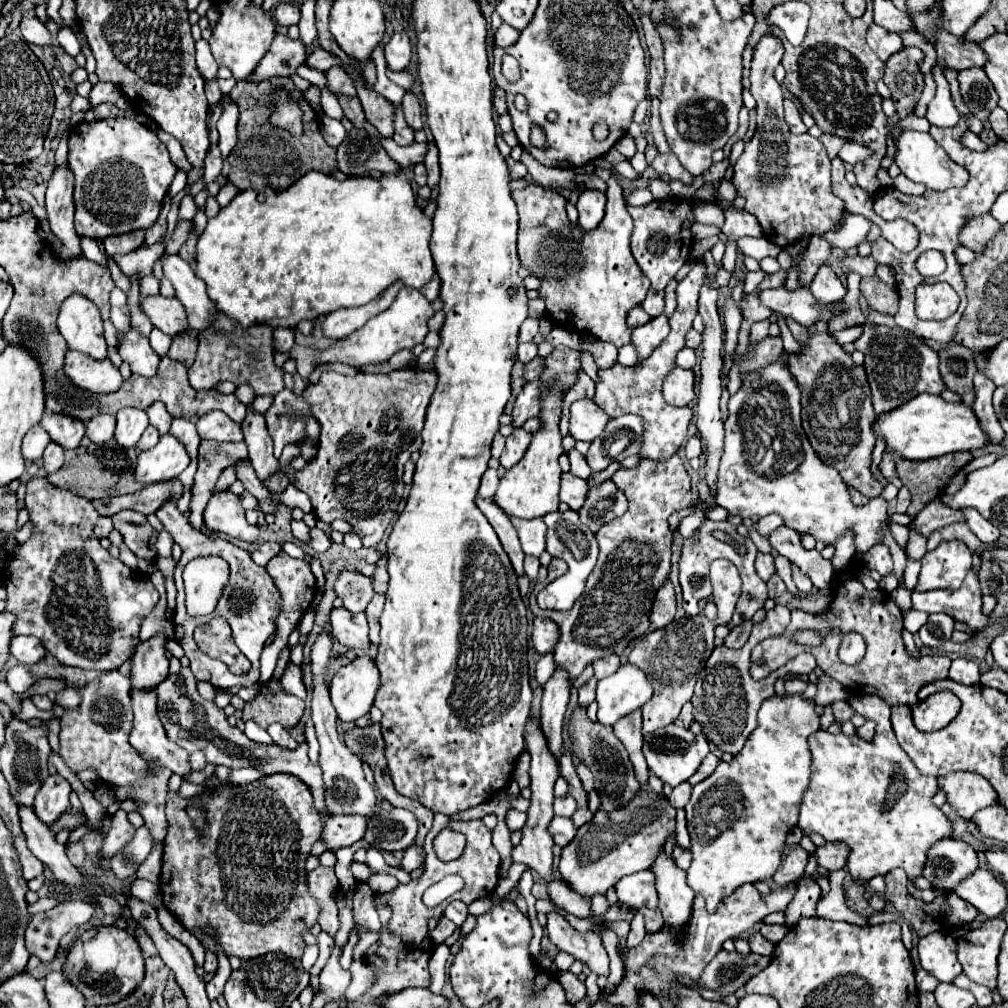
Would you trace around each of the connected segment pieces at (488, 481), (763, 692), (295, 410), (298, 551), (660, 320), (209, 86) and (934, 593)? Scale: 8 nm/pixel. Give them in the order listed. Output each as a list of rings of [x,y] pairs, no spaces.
[[[488,468],[488,470],[484,472],[482,482],[480,482],[478,496],[480,496],[480,498],[492,498],[492,496],[494,496],[494,492],[496,492],[496,488],[498,488],[498,482],[500,482],[498,472],[496,472],[494,468]]]
[[[774,606],[768,614],[766,620],[760,624],[754,624],[752,634],[748,638],[748,642],[738,648],[738,650],[730,650],[726,646],[718,646],[714,648],[712,656],[708,658],[704,670],[698,676],[696,682],[696,692],[692,696],[692,706],[694,706],[694,720],[700,722],[702,726],[702,734],[714,742],[722,752],[728,752],[732,756],[736,756],[742,748],[744,742],[748,740],[748,736],[752,734],[752,730],[756,728],[756,714],[762,706],[764,700],[774,696],[774,682],[786,674],[810,674],[816,666],[816,660],[812,658],[812,654],[798,654],[796,658],[792,658],[788,664],[784,664],[782,668],[778,668],[772,676],[764,678],[764,680],[752,680],[752,676],[748,674],[748,664],[750,664],[750,650],[762,642],[768,636],[778,636],[784,632],[784,628],[790,624],[790,610],[786,606]]]
[[[282,390],[276,394],[272,406],[266,410],[268,434],[274,442],[276,460],[282,454],[282,448],[290,442],[306,440],[304,434],[304,414],[310,414],[310,406],[302,396],[296,396],[292,390]]]
[[[287,542],[282,545],[282,550],[285,551],[289,556],[306,561],[309,563],[311,558],[305,553],[300,547],[295,545],[293,542]]]
[[[662,314],[662,316],[652,318],[648,324],[638,326],[632,332],[632,346],[638,352],[638,362],[648,358],[654,352],[654,348],[660,346],[660,342],[668,336],[668,330],[670,330],[668,318]]]
[[[208,80],[208,82],[206,82],[206,98],[208,98],[210,104],[218,104],[218,102],[220,102],[222,92],[220,92],[216,80]]]
[[[974,570],[964,578],[960,590],[930,590],[912,592],[912,602],[916,610],[922,612],[948,612],[952,618],[964,622],[974,634],[988,628],[988,616],[982,612],[982,592]]]

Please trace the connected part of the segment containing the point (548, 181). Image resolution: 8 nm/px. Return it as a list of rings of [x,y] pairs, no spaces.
[[[522,152],[520,156],[520,162],[526,164],[528,168],[528,174],[532,176],[532,180],[544,188],[552,188],[552,190],[566,190],[566,192],[572,192],[578,188],[578,184],[574,182],[576,178],[576,172],[574,170],[564,170],[564,168],[548,168],[548,166],[542,166],[536,158],[532,158],[530,152]]]

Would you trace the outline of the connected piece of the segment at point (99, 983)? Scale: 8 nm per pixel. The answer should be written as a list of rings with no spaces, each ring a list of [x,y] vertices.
[[[98,926],[82,934],[68,952],[64,974],[92,1004],[116,1004],[132,994],[144,978],[144,958],[140,946],[128,930],[116,926]]]

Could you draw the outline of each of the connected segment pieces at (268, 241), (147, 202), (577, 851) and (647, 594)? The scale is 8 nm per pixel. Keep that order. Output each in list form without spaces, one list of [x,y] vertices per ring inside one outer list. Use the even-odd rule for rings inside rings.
[[[366,122],[364,128],[367,134],[382,142],[388,156],[400,166],[396,174],[380,174],[378,178],[364,174],[338,182],[328,174],[308,172],[284,192],[266,188],[264,202],[258,202],[258,192],[254,188],[238,192],[216,218],[208,220],[196,246],[196,276],[206,282],[208,296],[218,304],[218,310],[238,320],[242,328],[252,324],[294,328],[300,320],[314,320],[320,314],[338,308],[362,306],[394,282],[420,290],[432,280],[436,272],[428,248],[432,220],[424,216],[424,210],[416,204],[412,186],[402,174],[402,168],[424,160],[426,142],[398,146],[396,142],[382,138],[370,123]]]
[[[108,118],[96,122],[80,122],[68,136],[68,168],[74,174],[74,226],[78,236],[106,238],[114,234],[126,234],[132,230],[148,230],[160,214],[162,200],[174,180],[176,166],[172,164],[166,146],[144,124],[132,118]]]
[[[640,788],[632,802],[622,810],[606,812],[600,808],[590,822],[578,828],[576,838],[562,850],[558,870],[562,878],[584,896],[606,894],[622,876],[646,870],[654,864],[660,848],[670,836],[676,836],[674,818],[676,808],[664,796]]]
[[[672,454],[672,458],[666,458],[664,462],[640,458],[636,468],[621,468],[616,472],[616,486],[626,494],[630,508],[624,516],[608,522],[596,532],[600,548],[598,562],[574,606],[570,610],[542,610],[538,604],[532,604],[536,594],[566,572],[566,562],[560,558],[552,558],[546,581],[537,582],[530,593],[532,614],[548,616],[560,626],[560,642],[556,644],[554,660],[556,666],[572,676],[572,680],[588,662],[610,652],[622,654],[634,638],[646,634],[656,590],[670,574],[672,530],[668,528],[668,518],[670,514],[692,506],[690,476],[678,454]]]

